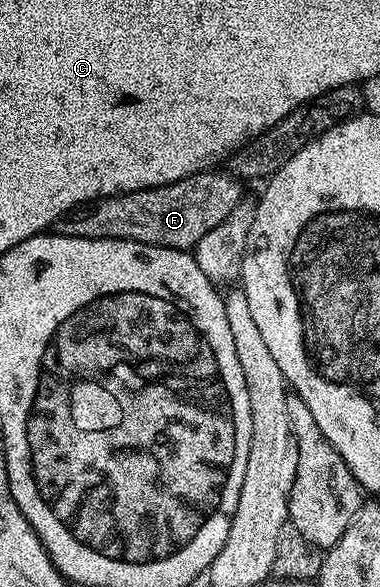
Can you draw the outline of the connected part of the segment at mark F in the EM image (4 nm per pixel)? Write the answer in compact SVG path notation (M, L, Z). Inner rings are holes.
M209 170L182 178L173 184L121 192L95 202L77 206L56 221L54 228L61 236L91 240L133 240L159 248L195 249L202 234L226 220L242 199L241 181L224 170Z

